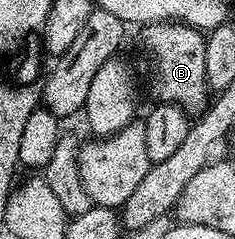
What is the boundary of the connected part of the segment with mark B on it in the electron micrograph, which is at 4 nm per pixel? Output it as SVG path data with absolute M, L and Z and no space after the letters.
M152 22L143 34L143 50L151 57L151 90L160 103L171 102L188 112L202 111L209 102L209 83L207 80L207 61L205 60L204 31L194 26L186 26L184 22Z

